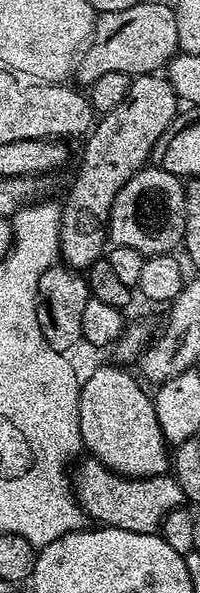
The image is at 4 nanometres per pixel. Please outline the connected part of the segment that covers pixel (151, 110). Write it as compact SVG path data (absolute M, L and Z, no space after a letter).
M162 73L136 74L129 84L129 92L125 92L125 100L92 125L82 143L83 159L79 162L79 175L72 180L67 199L61 202L63 215L59 252L62 261L72 271L86 271L88 266L100 261L109 242L107 221L117 192L121 192L124 184L138 170L148 165L153 144L157 144L161 132L169 128L180 109L181 100Z

